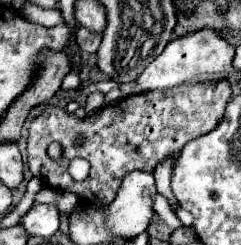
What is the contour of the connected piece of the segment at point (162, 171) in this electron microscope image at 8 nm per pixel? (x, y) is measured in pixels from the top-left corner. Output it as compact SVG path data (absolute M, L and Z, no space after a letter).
M166 157L154 171L154 177L156 177L156 189L160 195L164 195L170 205L176 205L176 197L170 189L170 173L172 173L172 165L174 165L174 157Z

